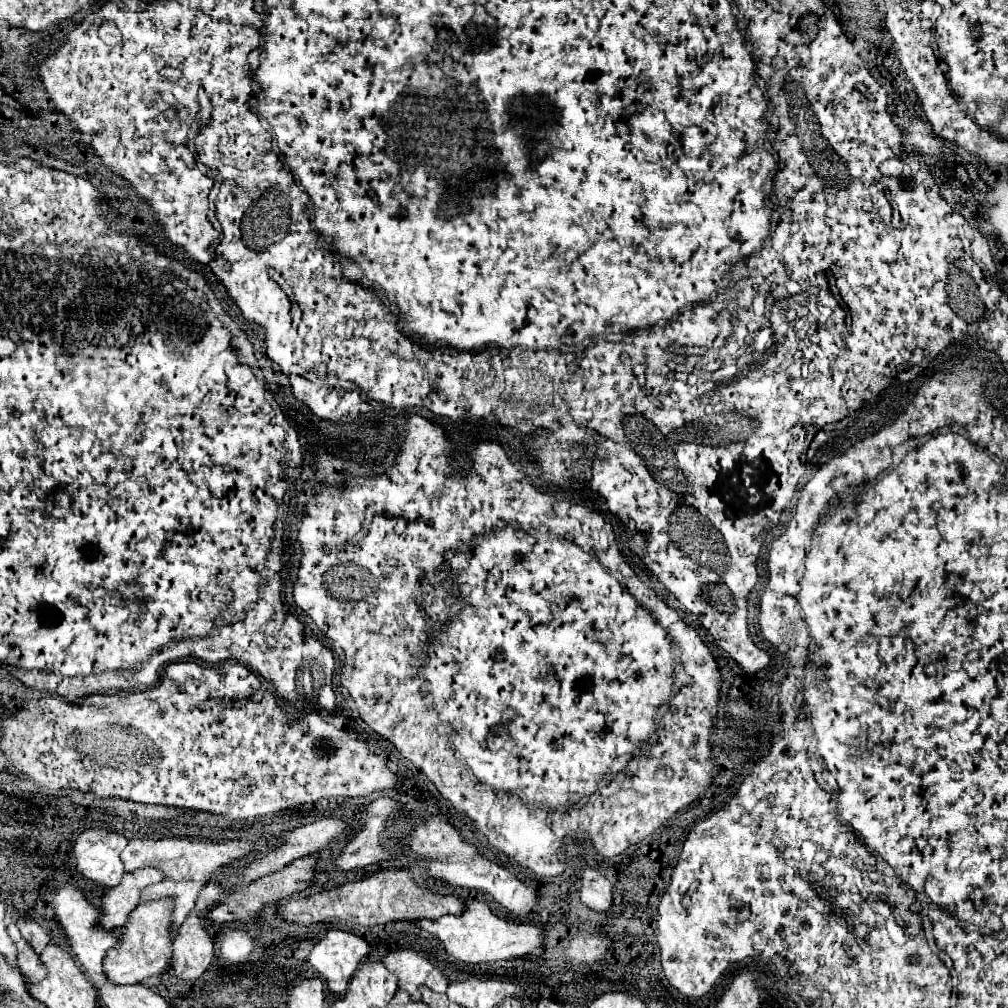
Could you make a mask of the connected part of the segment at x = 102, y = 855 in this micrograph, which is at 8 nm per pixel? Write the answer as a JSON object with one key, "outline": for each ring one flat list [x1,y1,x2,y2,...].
{"outline":[[88,828,74,842,74,856,78,862,78,872,86,878,112,888,124,876,124,866,120,860,120,852,128,840,104,828]]}

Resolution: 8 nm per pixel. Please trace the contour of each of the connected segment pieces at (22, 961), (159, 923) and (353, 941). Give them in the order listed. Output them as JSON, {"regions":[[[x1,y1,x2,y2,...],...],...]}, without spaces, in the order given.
{"regions":[[[22,938,16,946,18,946,20,972,26,974,26,986,42,980,46,976,46,966,42,966,40,956,34,952,34,948,28,944,28,940]],[[162,898,154,902,142,902,128,918,122,934,122,944,112,948,104,958,104,970,112,982,138,984,150,976,160,976,170,968,172,958,172,910,174,900]],[[332,928,312,948,308,960,322,974,332,992,344,994,354,972,358,970,364,956,368,956,368,952,370,946,364,938]]]}

